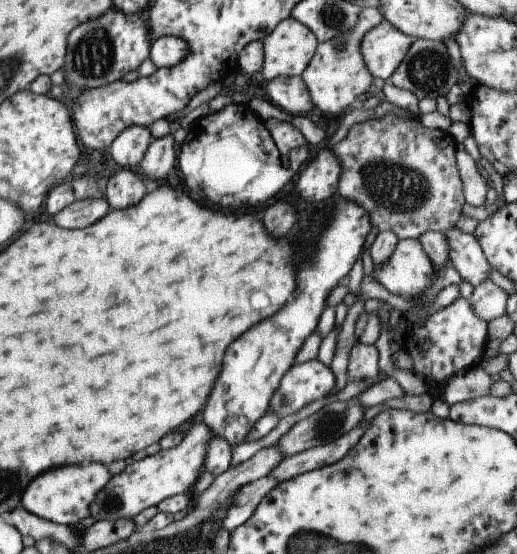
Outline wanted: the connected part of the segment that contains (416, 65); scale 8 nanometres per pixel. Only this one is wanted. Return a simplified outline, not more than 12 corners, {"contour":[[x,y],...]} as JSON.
{"contour":[[417,39],[387,82],[419,101],[458,84],[444,42]]}

